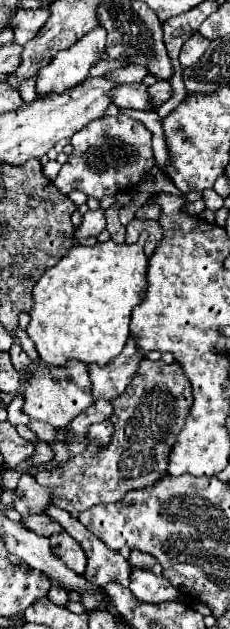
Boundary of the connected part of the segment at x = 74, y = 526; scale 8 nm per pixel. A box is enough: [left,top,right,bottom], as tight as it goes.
[44,504,130,588]

